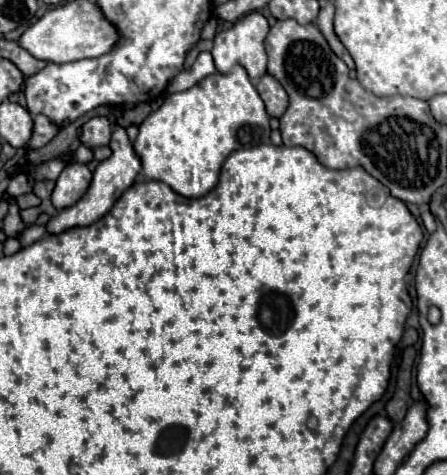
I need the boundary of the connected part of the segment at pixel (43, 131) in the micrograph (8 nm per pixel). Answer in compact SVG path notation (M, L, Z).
M37 115L33 119L33 135L31 135L29 143L25 145L25 149L33 151L33 149L39 149L39 147L47 145L57 135L57 131L59 129L45 115Z

